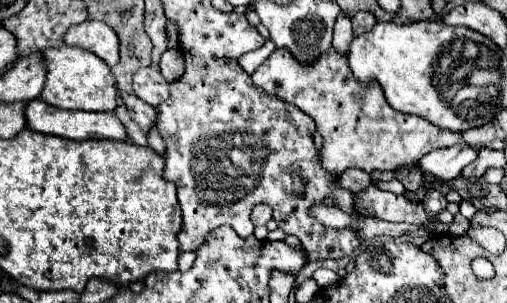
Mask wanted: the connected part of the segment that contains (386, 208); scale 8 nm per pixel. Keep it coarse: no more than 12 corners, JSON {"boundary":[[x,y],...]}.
{"boundary":[[376,186],[362,190],[354,208],[362,216],[388,222],[444,222],[454,216],[442,210],[426,216],[422,204],[382,192]]}

